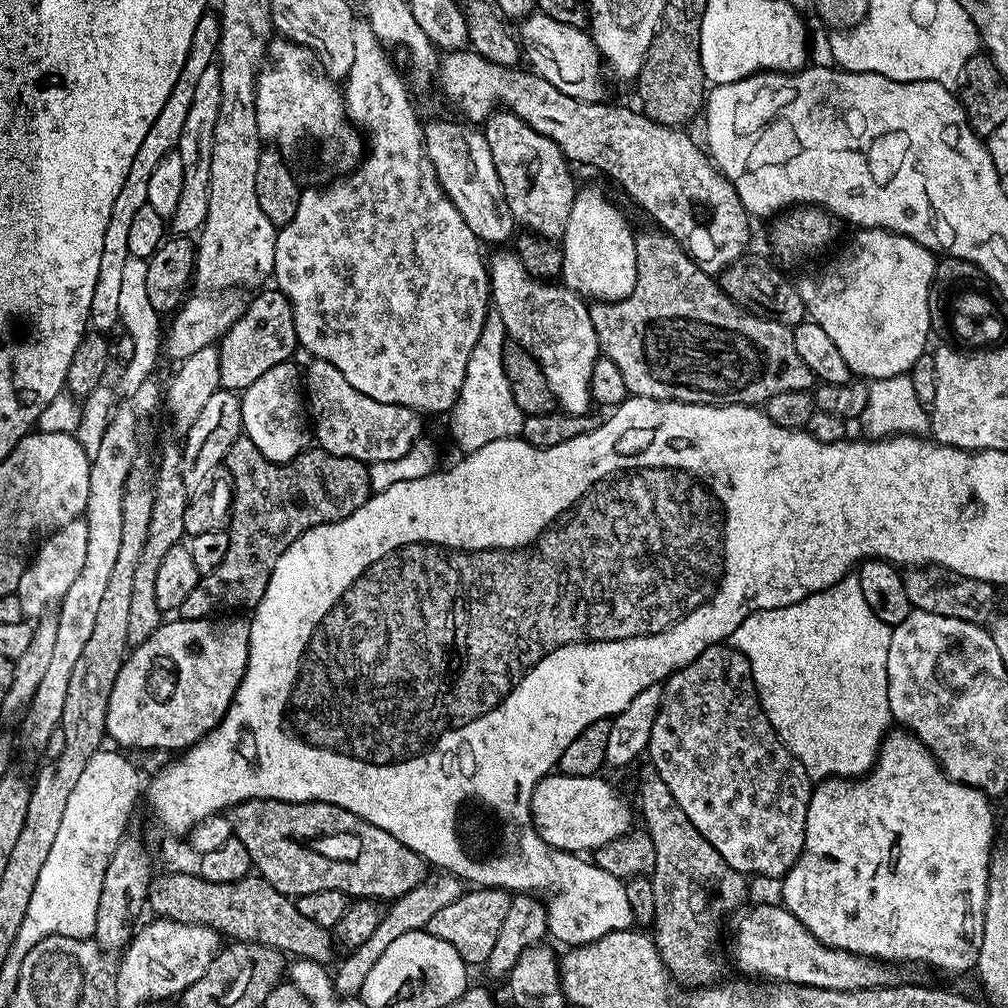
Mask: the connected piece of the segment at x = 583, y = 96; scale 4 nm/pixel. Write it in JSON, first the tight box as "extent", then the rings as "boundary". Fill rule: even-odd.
{"extent":[518,10,602,101],"boundary":[[[539,10],[523,21],[518,31],[518,40],[526,49],[526,56],[532,59],[531,67],[539,75],[544,76],[562,94],[570,94],[570,98],[579,100],[599,101],[600,68],[602,72],[602,57],[596,48],[596,43],[584,28],[576,28],[566,22],[558,22],[553,16],[542,14]]]}

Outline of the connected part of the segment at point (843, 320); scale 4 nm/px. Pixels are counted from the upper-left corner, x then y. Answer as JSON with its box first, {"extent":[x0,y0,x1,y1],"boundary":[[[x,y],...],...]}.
{"extent":[798,228,937,381],"boundary":[[[866,228],[855,234],[856,241],[844,256],[845,264],[834,269],[832,276],[828,272],[820,272],[817,276],[804,276],[798,280],[807,315],[811,323],[822,326],[822,330],[830,334],[834,346],[838,346],[848,368],[857,377],[874,381],[911,373],[914,362],[925,355],[928,332],[930,336],[933,331],[928,299],[937,257],[918,242],[897,232],[887,232],[884,228]]]}

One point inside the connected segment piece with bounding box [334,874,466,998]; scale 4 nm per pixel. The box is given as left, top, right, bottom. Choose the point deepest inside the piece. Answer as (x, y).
(411, 913)

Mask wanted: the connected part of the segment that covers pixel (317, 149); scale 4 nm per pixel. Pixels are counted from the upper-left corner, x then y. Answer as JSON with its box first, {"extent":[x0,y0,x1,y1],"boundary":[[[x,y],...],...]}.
{"extent":[256,38,365,178],"boundary":[[[276,38],[269,43],[264,66],[256,77],[256,113],[261,141],[271,142],[289,162],[297,160],[300,164],[324,164],[320,172],[324,176],[332,176],[328,178],[351,172],[365,155],[365,141],[357,125],[346,115],[345,93],[341,85],[324,69],[320,53],[304,44],[296,44],[287,38]]]}

